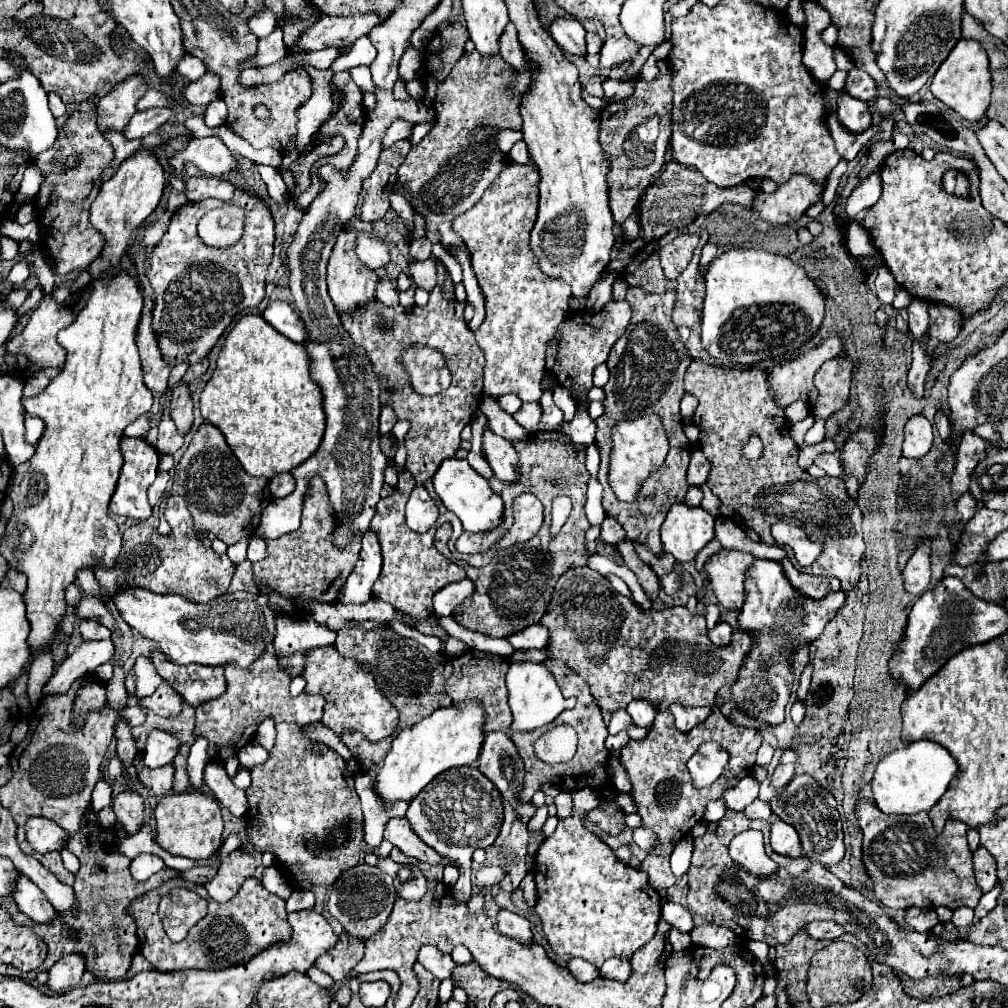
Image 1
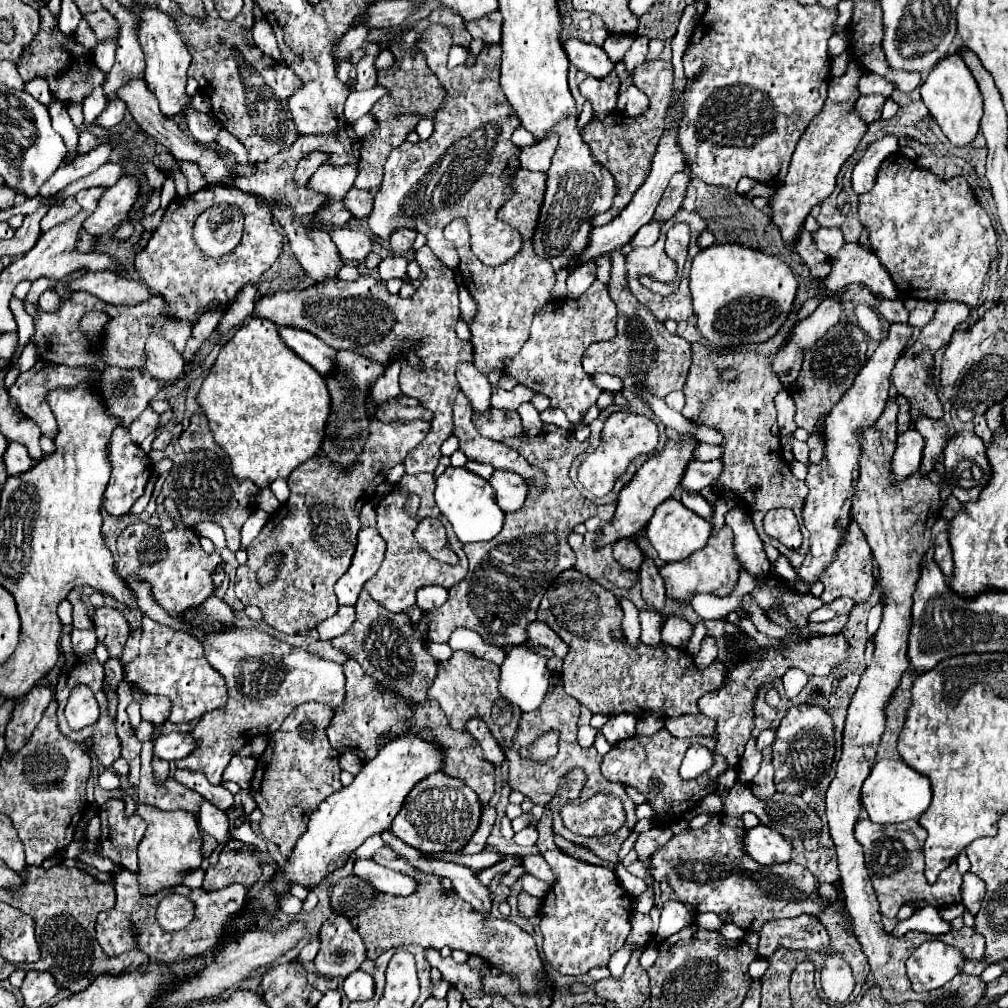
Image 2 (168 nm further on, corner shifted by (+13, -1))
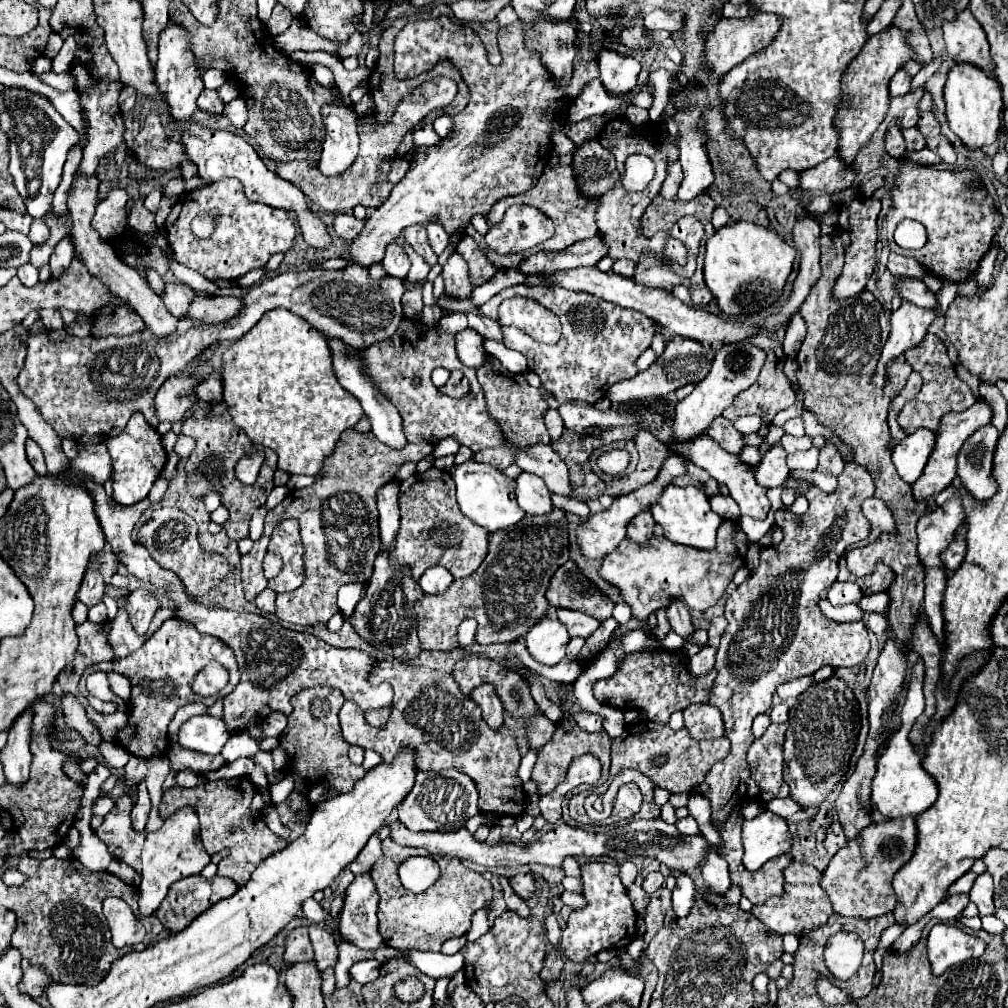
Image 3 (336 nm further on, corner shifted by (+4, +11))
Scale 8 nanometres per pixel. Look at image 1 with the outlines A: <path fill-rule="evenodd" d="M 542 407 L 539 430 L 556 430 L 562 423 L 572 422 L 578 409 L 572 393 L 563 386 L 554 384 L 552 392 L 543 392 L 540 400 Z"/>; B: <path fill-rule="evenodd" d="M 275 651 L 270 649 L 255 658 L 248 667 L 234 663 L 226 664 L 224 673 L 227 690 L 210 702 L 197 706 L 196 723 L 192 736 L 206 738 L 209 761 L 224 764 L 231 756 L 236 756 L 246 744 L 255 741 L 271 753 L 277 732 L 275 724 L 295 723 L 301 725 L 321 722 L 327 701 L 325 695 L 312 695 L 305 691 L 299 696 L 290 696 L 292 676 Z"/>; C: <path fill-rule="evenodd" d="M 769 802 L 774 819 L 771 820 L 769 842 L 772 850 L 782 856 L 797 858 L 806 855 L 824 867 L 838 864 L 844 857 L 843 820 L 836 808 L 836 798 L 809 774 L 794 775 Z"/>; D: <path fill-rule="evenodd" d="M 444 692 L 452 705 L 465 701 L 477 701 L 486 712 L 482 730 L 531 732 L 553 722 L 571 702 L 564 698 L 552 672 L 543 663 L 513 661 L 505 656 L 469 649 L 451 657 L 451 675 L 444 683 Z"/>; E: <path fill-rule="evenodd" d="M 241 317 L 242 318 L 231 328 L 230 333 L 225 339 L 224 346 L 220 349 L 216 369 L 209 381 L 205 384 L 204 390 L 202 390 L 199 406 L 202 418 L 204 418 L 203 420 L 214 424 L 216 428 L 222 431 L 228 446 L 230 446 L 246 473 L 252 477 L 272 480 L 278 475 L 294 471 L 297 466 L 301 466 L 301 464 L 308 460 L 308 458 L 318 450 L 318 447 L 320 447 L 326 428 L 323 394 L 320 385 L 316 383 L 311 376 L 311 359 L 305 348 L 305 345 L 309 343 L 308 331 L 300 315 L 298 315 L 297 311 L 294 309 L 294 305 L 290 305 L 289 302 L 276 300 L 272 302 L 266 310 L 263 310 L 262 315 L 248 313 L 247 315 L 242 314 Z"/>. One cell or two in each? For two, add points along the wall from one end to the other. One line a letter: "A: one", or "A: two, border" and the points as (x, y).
A: two, border (552, 392), (552, 399), (562, 412), (563, 422)
B: two, border (275, 723), (267, 717), (255, 729), (255, 740)
C: two, border (774, 818), (786, 821), (795, 829), (803, 854)
D: two, border (510, 660), (504, 677), (506, 697), (512, 717), (509, 727), (510, 731)
E: two, border (260, 315), (280, 333), (292, 341), (304, 345)

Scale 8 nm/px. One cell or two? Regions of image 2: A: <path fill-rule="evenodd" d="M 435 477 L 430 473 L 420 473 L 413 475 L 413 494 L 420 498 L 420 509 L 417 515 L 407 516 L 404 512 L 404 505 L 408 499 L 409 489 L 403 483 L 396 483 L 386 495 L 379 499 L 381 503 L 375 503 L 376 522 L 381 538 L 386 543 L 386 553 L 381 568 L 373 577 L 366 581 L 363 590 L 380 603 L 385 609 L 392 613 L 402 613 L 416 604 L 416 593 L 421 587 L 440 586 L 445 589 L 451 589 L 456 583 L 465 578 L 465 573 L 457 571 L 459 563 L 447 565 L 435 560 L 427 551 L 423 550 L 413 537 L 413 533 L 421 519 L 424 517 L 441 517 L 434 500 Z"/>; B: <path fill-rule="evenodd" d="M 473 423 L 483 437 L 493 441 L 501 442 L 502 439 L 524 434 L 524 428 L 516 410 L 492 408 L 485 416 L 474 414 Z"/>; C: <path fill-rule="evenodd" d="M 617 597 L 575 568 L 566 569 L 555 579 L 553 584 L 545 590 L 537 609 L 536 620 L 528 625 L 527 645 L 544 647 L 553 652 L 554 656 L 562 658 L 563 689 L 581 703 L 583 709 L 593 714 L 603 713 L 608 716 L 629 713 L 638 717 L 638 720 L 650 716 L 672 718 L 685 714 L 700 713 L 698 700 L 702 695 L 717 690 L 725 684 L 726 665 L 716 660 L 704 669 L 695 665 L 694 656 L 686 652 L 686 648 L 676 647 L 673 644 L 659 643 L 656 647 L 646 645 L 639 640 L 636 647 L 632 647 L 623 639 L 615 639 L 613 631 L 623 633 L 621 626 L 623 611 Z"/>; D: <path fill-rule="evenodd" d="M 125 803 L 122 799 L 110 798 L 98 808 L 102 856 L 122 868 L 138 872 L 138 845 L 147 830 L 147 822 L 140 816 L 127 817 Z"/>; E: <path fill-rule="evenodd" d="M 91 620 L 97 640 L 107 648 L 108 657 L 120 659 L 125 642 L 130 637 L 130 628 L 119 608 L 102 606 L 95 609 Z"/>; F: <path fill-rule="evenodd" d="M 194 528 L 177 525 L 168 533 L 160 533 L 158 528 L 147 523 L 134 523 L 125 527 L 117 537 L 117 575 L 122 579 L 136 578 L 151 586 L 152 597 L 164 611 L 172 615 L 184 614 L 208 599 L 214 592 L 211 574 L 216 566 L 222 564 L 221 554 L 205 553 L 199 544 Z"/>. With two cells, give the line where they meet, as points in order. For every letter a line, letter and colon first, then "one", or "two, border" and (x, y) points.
A: one
B: one
C: two, border (536, 620), (544, 622), (567, 647), (563, 658)
D: one
E: one
F: one

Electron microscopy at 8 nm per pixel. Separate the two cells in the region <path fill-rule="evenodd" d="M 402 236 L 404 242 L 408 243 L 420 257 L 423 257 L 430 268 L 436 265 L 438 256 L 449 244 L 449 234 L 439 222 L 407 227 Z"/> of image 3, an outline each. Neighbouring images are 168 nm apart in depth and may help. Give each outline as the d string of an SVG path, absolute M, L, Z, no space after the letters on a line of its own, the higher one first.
M439 222L425 224L428 243L436 255L441 255L449 244L449 234Z
M422 224L407 227L402 234L404 242L408 243L420 257L431 267L437 263L439 255L434 253L432 246L428 243L428 236L426 234L426 226Z

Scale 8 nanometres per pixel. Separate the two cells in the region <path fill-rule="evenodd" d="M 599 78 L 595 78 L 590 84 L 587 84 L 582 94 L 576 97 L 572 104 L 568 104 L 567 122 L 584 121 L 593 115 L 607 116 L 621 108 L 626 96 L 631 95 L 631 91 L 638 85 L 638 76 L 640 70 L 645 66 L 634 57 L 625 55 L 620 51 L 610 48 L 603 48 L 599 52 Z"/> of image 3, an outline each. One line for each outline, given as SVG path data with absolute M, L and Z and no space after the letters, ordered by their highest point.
M603 48L597 61L599 80L608 96L613 98L630 96L630 92L638 85L640 70L645 66L634 57L610 48Z
M595 78L583 88L582 94L576 97L572 104L568 104L567 122L584 121L593 115L606 117L621 108L625 99L626 96L608 96L599 78Z

